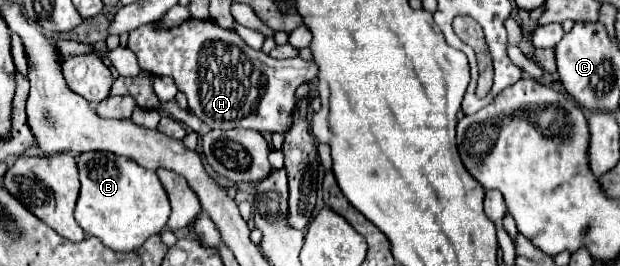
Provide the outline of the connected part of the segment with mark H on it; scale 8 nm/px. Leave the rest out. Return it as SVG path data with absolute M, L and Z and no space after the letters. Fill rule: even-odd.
M187 20L181 26L171 30L155 28L153 24L141 26L129 32L127 48L137 56L141 70L147 70L155 76L169 76L175 80L177 88L187 96L189 110L211 128L229 130L229 128L251 128L261 134L287 132L293 124L293 112L297 108L295 90L299 84L315 80L317 64L303 62L301 58L275 60L263 52L247 46L233 30L225 30L211 20Z

